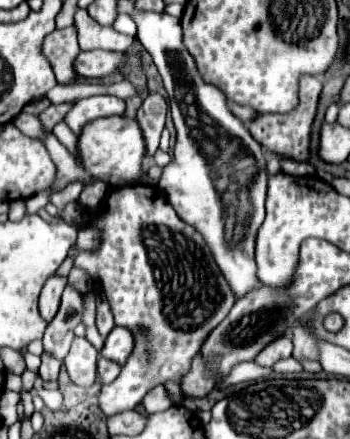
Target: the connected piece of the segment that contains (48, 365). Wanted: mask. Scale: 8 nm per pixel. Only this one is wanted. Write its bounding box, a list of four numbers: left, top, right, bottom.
[39,353,61,381]

